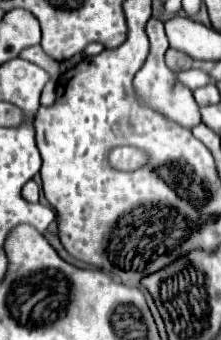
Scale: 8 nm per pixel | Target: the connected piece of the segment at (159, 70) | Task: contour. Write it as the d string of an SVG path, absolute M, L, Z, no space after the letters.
M151 17L147 21L147 37L149 37L151 49L149 49L149 55L147 55L143 67L137 71L137 75L133 79L133 85L135 85L135 91L137 91L139 99L145 105L153 107L155 111L163 113L165 117L173 119L175 123L179 123L183 127L191 129L191 127L199 125L201 123L201 115L199 115L199 107L197 107L197 103L193 99L193 93L187 87L179 85L175 81L173 71L165 65L165 51L169 49L169 43L167 43L167 37L165 37L165 31L163 31L163 21Z

